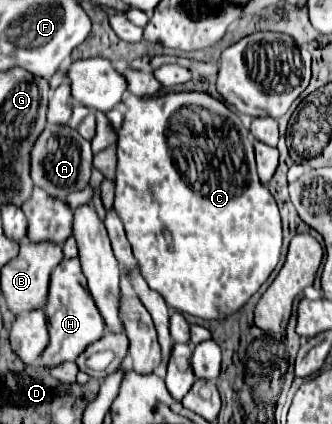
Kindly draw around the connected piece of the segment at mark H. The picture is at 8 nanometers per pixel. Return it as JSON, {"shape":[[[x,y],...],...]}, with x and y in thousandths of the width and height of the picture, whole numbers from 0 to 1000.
{"shape":[[[193,608],[151,651],[151,684],[139,712],[139,759],[145,759],[145,816],[120,840],[133,868],[181,863],[193,854],[223,854],[253,816],[289,807],[313,788],[313,755],[301,755],[301,736],[265,693],[265,675],[253,651],[241,646],[241,613],[235,608]]]}

